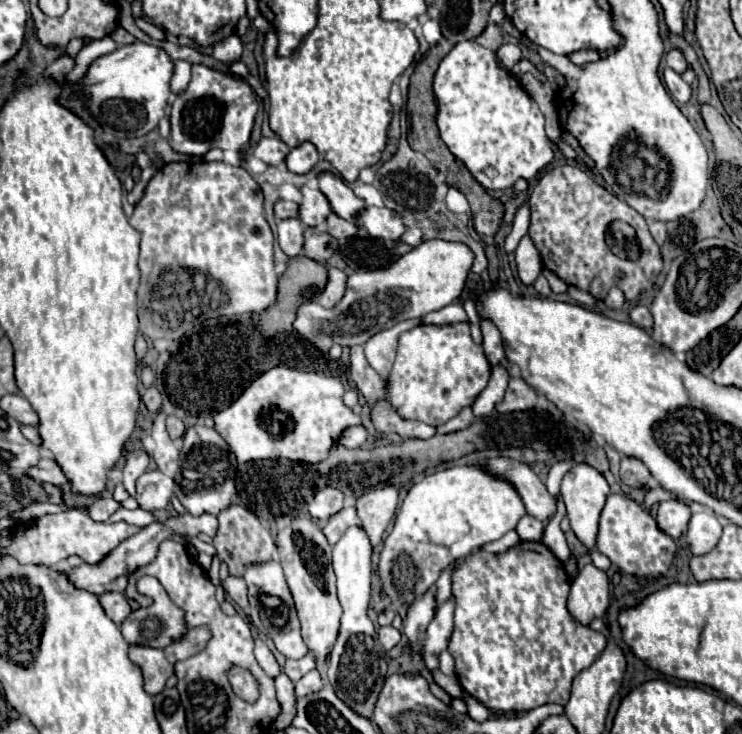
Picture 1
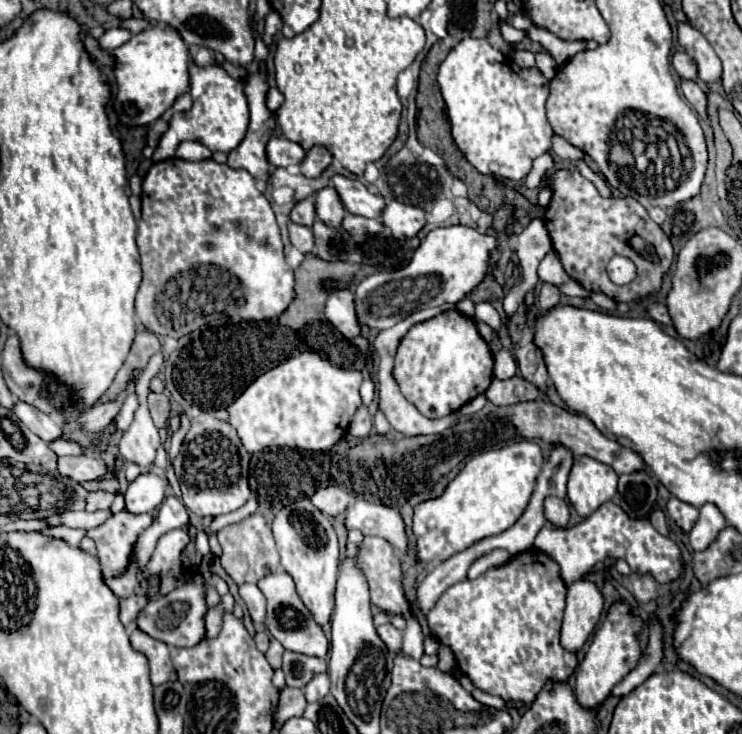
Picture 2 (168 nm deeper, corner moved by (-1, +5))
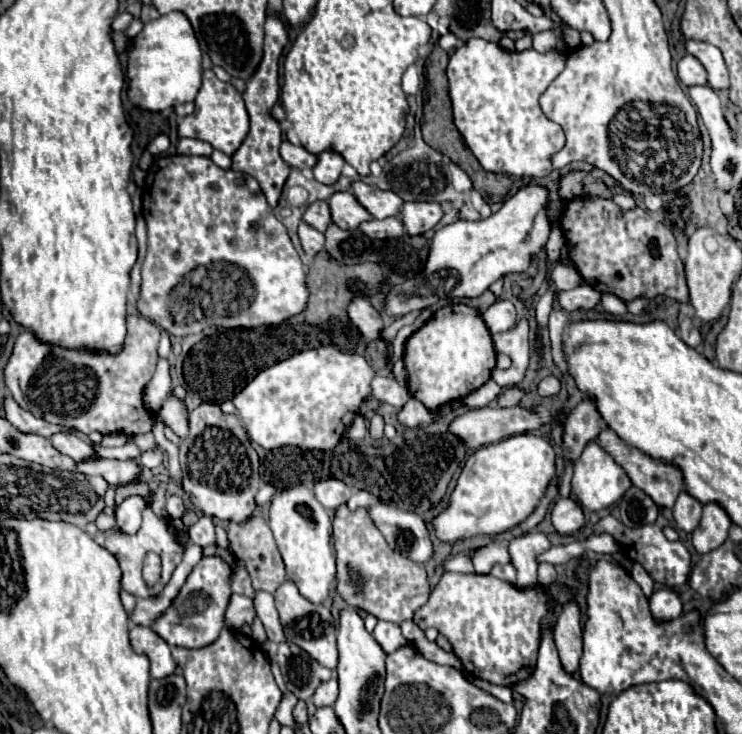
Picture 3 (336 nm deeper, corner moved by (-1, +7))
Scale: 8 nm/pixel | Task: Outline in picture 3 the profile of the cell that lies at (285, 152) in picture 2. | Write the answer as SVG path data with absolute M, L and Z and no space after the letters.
M282 141L282 147L280 147L280 155L282 159L294 167L294 169L312 169L318 161L316 155L308 153L304 147L298 147L298 145L292 145L290 141Z

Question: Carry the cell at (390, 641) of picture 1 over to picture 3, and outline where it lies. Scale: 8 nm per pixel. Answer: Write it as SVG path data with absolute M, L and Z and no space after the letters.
M378 621L372 635L386 653L394 653L398 647L402 647L406 643L400 627L394 623L388 623L388 621Z

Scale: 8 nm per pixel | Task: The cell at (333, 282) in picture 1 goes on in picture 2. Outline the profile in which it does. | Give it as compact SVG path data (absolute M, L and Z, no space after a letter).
M338 289L328 297L324 315L346 339L352 339L360 333L360 325L356 323L354 297L350 289Z

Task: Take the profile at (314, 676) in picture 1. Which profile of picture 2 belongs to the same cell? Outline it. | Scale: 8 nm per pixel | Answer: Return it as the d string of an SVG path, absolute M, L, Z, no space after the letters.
M326 673L314 675L314 679L310 679L310 683L304 687L304 695L306 695L308 703L326 697L328 691L330 691L330 679L328 679Z

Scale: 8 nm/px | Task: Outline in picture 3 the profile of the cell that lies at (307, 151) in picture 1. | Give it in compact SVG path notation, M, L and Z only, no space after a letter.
M324 151L318 155L318 163L312 169L316 181L324 183L324 185L334 185L340 179L342 167L344 167L344 157L340 153L334 151Z

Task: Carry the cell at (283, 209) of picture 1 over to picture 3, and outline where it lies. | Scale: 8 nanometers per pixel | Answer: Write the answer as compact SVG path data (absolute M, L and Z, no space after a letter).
M316 201L316 203L312 203L312 205L306 209L306 213L304 213L304 221L306 221L308 225L312 225L314 229L318 229L318 231L326 231L328 225L332 223L328 203L326 203L326 201Z

